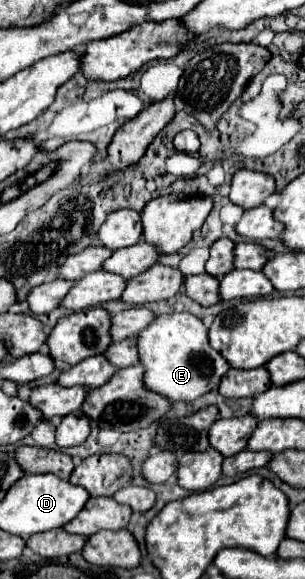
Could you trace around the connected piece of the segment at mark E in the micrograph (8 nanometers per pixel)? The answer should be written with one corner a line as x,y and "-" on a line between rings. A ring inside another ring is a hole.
164,314
138,334
138,352
146,368
144,384
172,402
192,402
218,388
230,364
208,342
208,328
194,314

